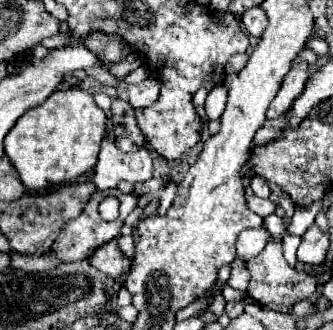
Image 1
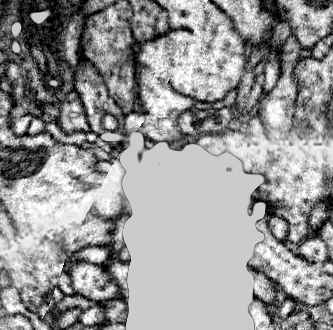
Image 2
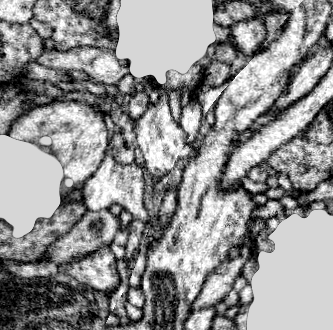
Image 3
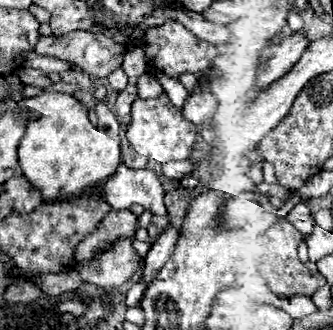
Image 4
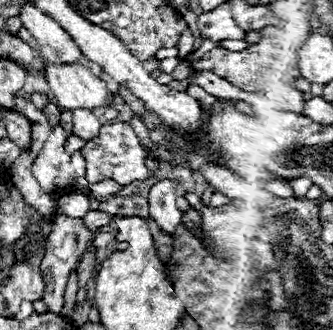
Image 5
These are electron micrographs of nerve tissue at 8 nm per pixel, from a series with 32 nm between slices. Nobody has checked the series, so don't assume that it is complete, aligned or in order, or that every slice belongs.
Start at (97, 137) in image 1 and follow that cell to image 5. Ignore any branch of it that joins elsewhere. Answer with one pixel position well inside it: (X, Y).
(138, 303)

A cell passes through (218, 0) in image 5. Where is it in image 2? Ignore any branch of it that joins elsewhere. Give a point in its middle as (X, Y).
(92, 316)

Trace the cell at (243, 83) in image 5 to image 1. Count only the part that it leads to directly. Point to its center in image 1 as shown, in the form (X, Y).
(273, 283)

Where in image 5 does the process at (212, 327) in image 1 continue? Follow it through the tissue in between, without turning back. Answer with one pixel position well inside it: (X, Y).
(332, 91)

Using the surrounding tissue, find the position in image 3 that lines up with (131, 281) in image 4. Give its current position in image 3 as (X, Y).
(113, 288)

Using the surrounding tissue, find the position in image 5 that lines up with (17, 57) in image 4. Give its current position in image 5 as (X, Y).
(64, 329)

